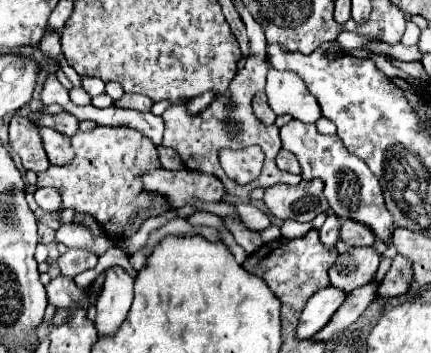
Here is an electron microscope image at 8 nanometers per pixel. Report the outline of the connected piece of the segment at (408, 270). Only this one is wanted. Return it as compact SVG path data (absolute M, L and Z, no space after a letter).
M397 254L393 258L393 264L389 272L385 274L381 286L379 286L379 296L399 296L409 290L409 284L413 282L413 262L409 258L403 258Z

